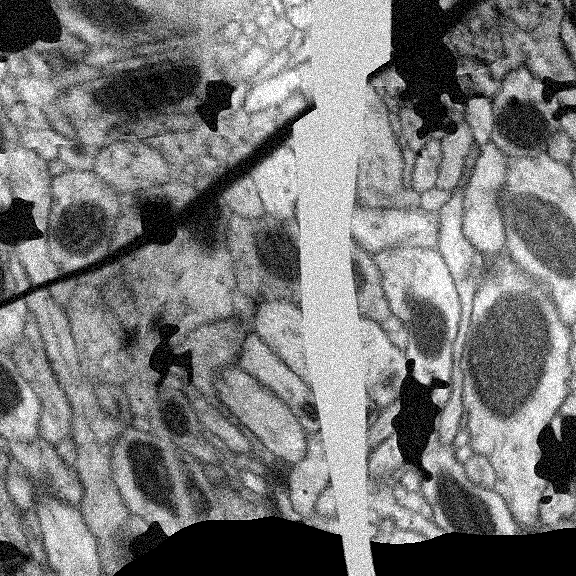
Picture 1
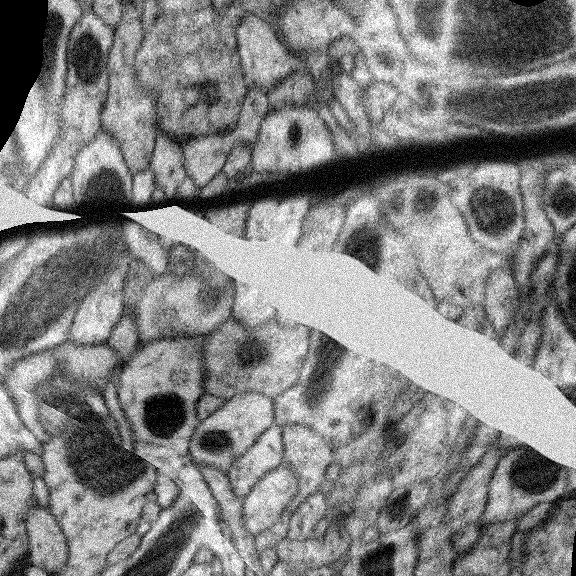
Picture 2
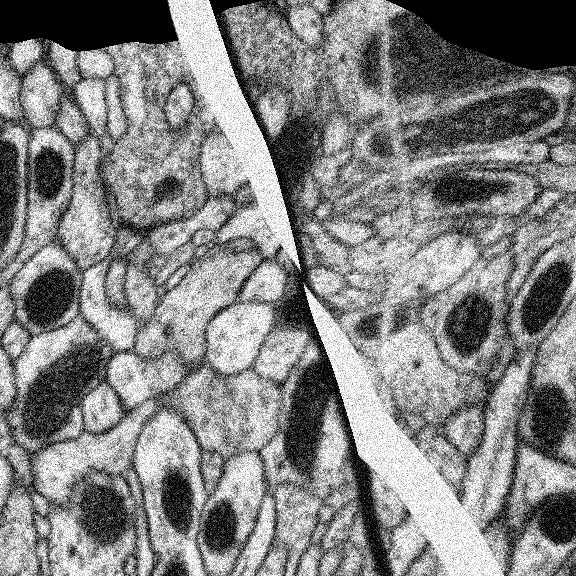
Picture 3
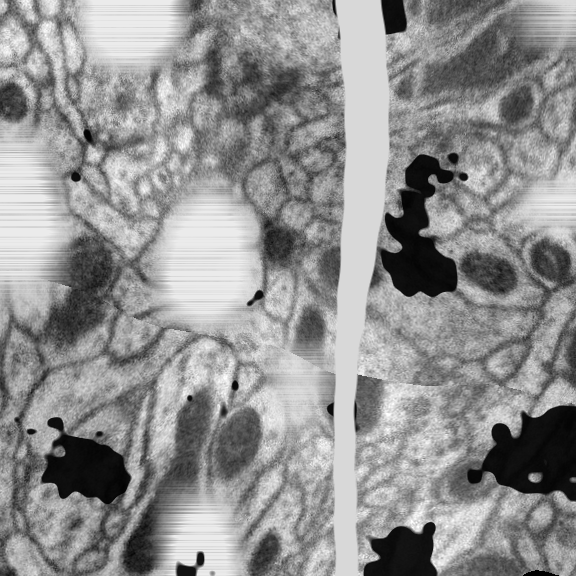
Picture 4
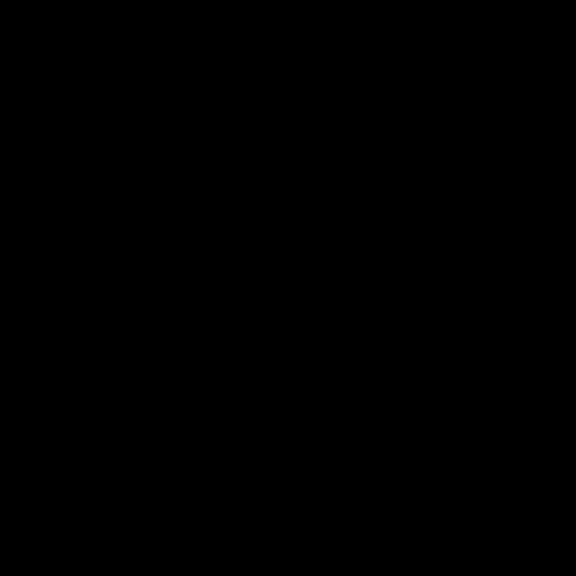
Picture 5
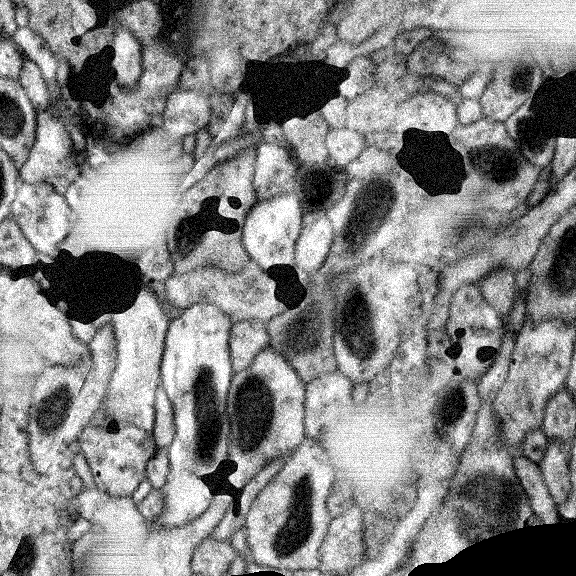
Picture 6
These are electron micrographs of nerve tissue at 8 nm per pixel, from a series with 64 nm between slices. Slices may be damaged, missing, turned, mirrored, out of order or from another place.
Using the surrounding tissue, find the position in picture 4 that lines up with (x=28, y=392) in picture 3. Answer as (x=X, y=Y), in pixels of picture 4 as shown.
(x=59, y=298)

